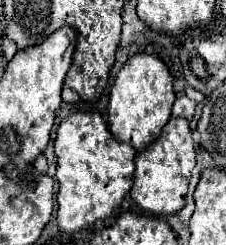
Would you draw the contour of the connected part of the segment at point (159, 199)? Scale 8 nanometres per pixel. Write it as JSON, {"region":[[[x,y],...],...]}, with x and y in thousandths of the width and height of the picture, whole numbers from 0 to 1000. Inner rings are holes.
{"region":[[[761,478],[708,559],[646,600],[628,624],[602,633],[602,698],[593,698],[593,755],[575,771],[575,804],[673,878],[770,878],[823,837],[823,780],[841,747],[841,706],[858,690],[867,608],[850,584],[850,535],[832,494],[805,478]]]}

